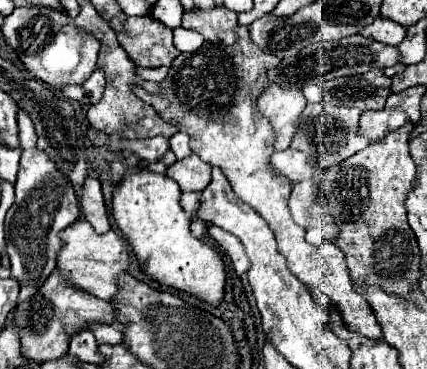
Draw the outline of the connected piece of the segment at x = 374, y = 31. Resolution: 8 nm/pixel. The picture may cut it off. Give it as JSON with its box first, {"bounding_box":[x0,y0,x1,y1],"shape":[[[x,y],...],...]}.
{"bounding_box":[362,17,406,47],"shape":[[[378,17],[378,19],[374,19],[374,23],[370,23],[370,25],[362,31],[362,35],[370,37],[370,39],[374,39],[374,41],[380,41],[380,43],[394,45],[394,47],[396,47],[396,45],[400,45],[400,41],[404,39],[406,29],[404,29],[402,25],[398,25],[398,23],[392,23],[390,19]]]}

